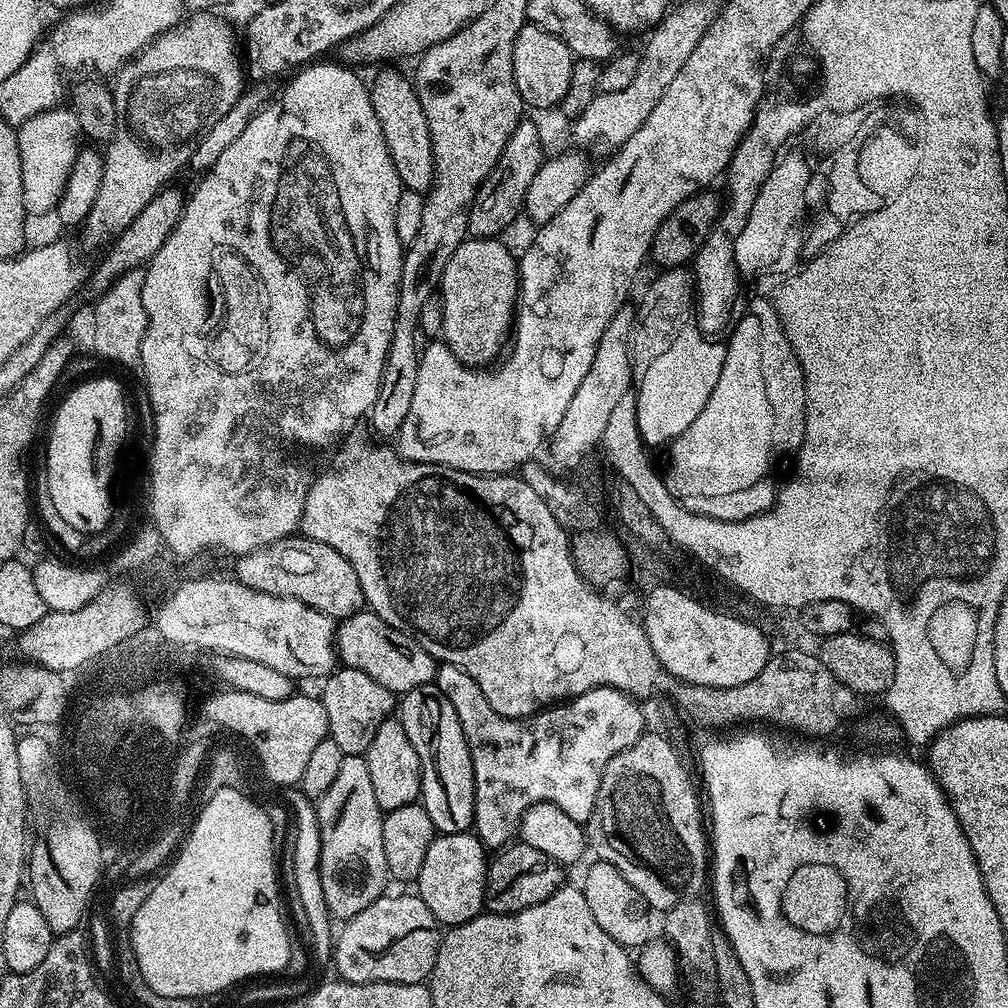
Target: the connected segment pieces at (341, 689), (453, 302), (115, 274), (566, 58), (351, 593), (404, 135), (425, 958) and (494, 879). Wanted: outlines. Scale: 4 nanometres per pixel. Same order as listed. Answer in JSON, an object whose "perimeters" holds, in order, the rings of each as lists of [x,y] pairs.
{"perimeters":[[[[343,666],[337,667],[323,684],[324,693],[319,693],[318,698],[326,710],[328,736],[338,742],[345,756],[364,756],[370,742],[374,740],[374,734],[378,732],[378,726],[393,715],[394,693],[386,690],[386,686],[374,682],[370,674]]],[[[468,238],[458,246],[458,250],[454,250],[450,262],[446,262],[444,273],[440,275],[438,295],[442,306],[442,326],[444,327],[442,340],[458,357],[461,364],[488,366],[501,355],[502,349],[509,343],[510,333],[514,328],[514,313],[519,291],[518,260],[498,238]]],[[[165,186],[152,197],[152,201],[143,208],[138,214],[138,218],[134,218],[134,222],[130,222],[130,226],[126,226],[126,230],[115,237],[114,243],[111,245],[112,252],[108,252],[104,256],[104,261],[96,268],[96,273],[91,273],[90,284],[92,280],[92,288],[96,294],[101,294],[120,276],[126,274],[132,268],[139,268],[147,265],[154,254],[158,254],[158,250],[166,242],[166,238],[174,230],[174,226],[178,226],[180,216],[184,212],[186,203],[185,193],[180,193],[173,186]]],[[[525,23],[518,30],[518,38],[514,38],[514,86],[518,90],[521,101],[532,108],[555,109],[566,94],[566,86],[570,84],[570,74],[574,57],[566,42],[562,42],[554,34],[542,30],[539,24]]],[[[293,534],[284,540],[267,544],[235,561],[235,579],[255,592],[265,592],[271,596],[281,596],[302,602],[333,618],[352,616],[365,607],[362,586],[354,566],[330,546],[314,542],[309,536]]],[[[380,72],[373,78],[372,84],[370,80],[368,97],[374,106],[378,126],[382,126],[382,138],[390,150],[390,158],[394,162],[394,170],[398,170],[401,185],[410,192],[427,193],[434,183],[434,150],[428,119],[413,81],[398,72]]],[[[420,895],[379,896],[341,928],[330,961],[339,979],[351,984],[422,984],[431,977],[442,932]]],[[[524,841],[509,843],[489,863],[485,888],[485,909],[498,914],[516,913],[545,901],[565,880],[563,867]]]]}

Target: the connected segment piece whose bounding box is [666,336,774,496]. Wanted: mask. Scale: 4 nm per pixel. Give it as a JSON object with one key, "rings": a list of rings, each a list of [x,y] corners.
{"rings":[[[726,340],[727,352],[722,362],[722,372],[710,393],[709,401],[702,408],[694,422],[684,433],[667,445],[668,462],[670,464],[670,483],[685,492],[699,492],[713,496],[719,492],[733,492],[754,484],[758,478],[769,475],[768,460],[774,453],[768,449],[768,428],[772,428],[772,420],[768,420],[768,404],[764,404],[764,388],[760,388],[760,360],[756,360],[756,340]]]}

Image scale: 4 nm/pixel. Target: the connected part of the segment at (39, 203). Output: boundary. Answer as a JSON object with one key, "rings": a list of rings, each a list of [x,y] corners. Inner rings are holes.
{"rings":[[[64,106],[40,112],[19,126],[16,141],[18,154],[22,158],[24,211],[31,215],[33,212],[36,216],[43,212],[51,213],[60,200],[75,158],[82,147],[82,130],[76,121],[76,113]]]}

